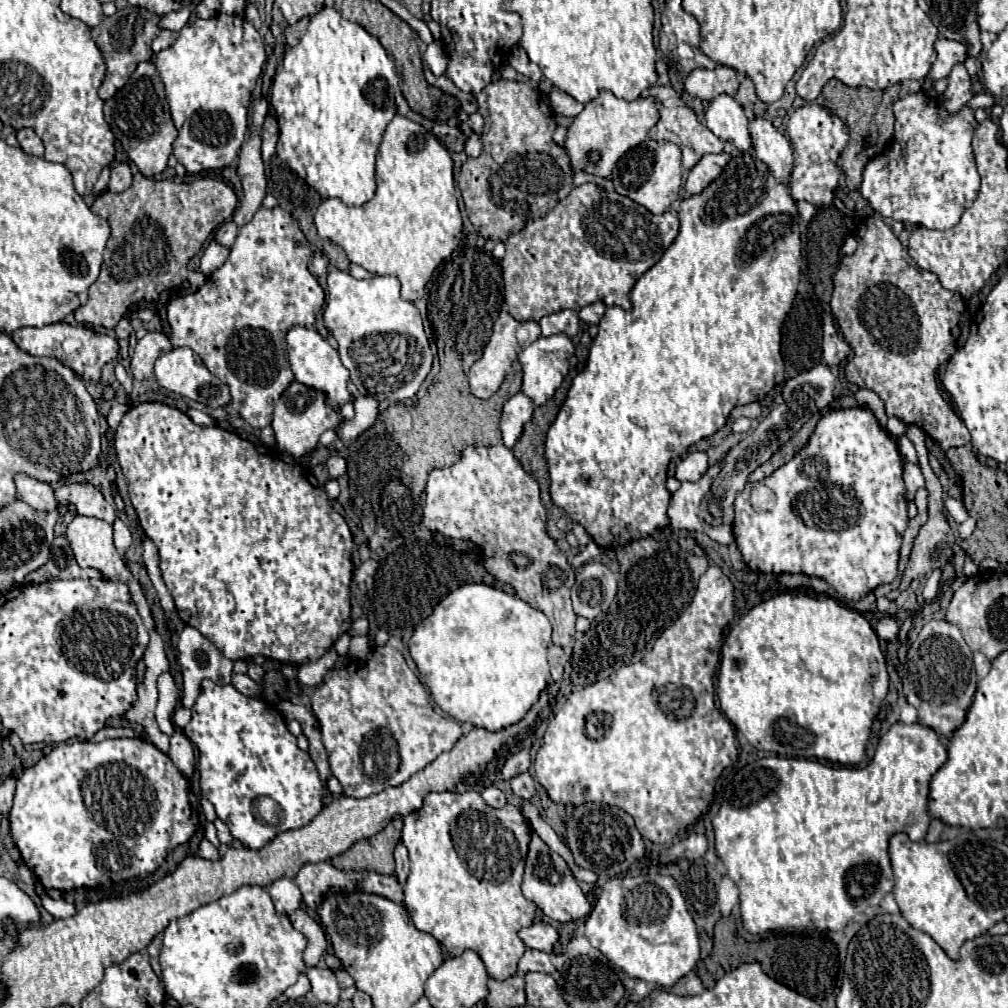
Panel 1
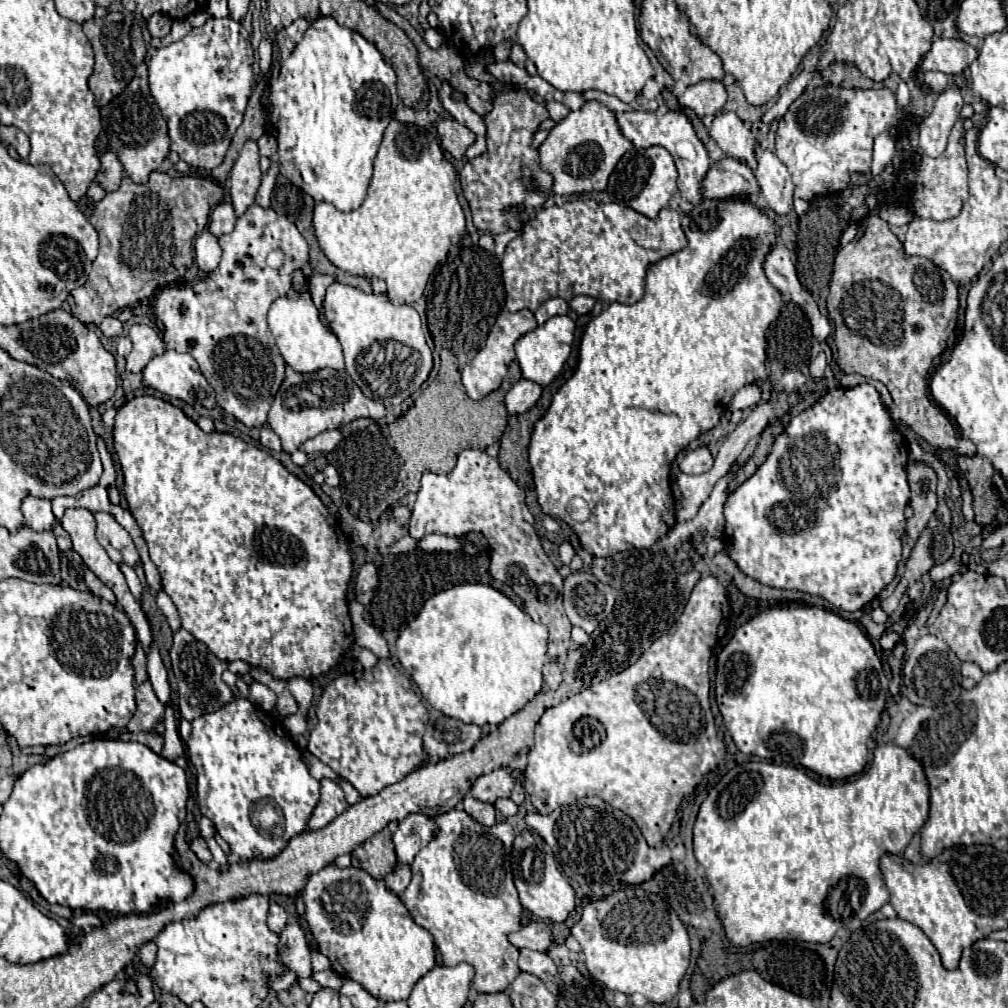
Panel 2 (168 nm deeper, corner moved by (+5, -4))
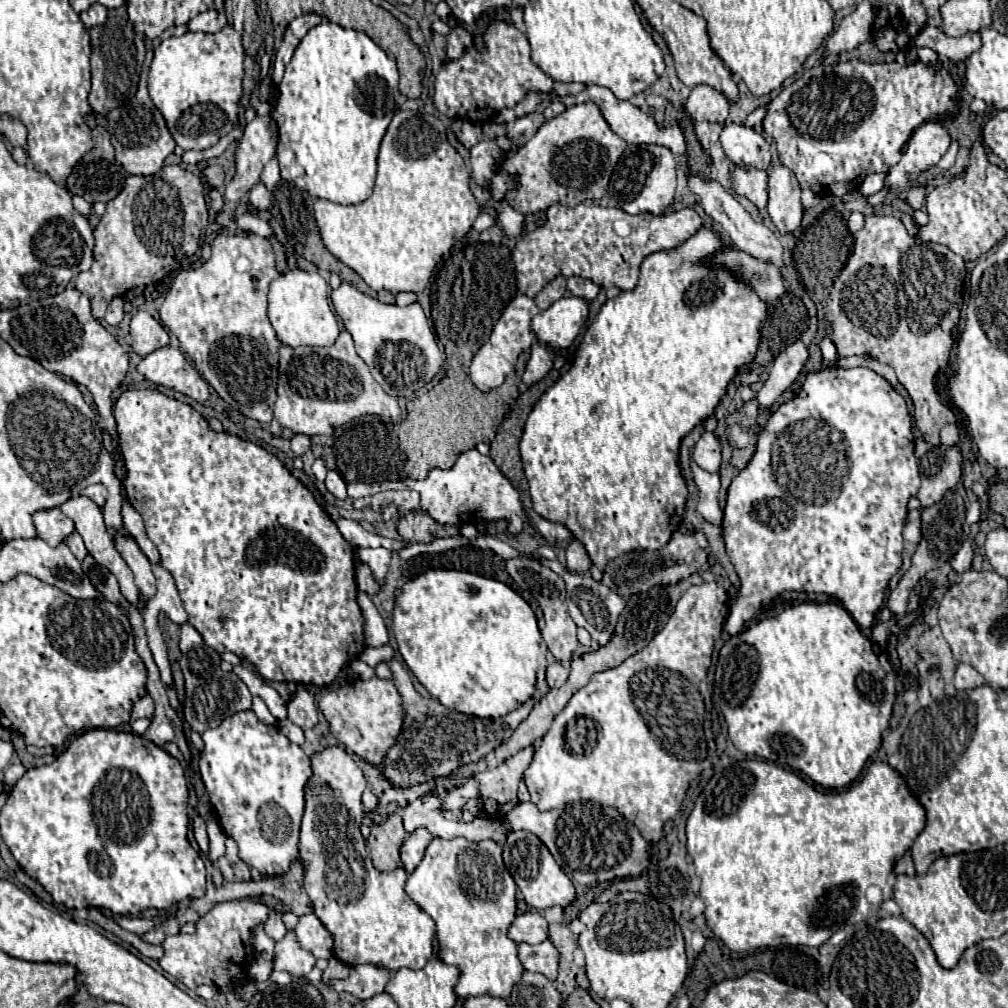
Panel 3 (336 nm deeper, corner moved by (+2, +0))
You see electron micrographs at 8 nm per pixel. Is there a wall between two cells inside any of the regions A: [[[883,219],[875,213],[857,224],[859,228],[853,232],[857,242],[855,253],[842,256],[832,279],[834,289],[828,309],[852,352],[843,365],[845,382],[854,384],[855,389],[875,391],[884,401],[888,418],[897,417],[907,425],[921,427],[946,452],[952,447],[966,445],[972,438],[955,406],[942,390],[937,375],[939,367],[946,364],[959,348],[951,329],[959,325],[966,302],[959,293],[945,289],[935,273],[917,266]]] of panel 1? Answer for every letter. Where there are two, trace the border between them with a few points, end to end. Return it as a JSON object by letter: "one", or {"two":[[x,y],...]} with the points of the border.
{"A":"one"}

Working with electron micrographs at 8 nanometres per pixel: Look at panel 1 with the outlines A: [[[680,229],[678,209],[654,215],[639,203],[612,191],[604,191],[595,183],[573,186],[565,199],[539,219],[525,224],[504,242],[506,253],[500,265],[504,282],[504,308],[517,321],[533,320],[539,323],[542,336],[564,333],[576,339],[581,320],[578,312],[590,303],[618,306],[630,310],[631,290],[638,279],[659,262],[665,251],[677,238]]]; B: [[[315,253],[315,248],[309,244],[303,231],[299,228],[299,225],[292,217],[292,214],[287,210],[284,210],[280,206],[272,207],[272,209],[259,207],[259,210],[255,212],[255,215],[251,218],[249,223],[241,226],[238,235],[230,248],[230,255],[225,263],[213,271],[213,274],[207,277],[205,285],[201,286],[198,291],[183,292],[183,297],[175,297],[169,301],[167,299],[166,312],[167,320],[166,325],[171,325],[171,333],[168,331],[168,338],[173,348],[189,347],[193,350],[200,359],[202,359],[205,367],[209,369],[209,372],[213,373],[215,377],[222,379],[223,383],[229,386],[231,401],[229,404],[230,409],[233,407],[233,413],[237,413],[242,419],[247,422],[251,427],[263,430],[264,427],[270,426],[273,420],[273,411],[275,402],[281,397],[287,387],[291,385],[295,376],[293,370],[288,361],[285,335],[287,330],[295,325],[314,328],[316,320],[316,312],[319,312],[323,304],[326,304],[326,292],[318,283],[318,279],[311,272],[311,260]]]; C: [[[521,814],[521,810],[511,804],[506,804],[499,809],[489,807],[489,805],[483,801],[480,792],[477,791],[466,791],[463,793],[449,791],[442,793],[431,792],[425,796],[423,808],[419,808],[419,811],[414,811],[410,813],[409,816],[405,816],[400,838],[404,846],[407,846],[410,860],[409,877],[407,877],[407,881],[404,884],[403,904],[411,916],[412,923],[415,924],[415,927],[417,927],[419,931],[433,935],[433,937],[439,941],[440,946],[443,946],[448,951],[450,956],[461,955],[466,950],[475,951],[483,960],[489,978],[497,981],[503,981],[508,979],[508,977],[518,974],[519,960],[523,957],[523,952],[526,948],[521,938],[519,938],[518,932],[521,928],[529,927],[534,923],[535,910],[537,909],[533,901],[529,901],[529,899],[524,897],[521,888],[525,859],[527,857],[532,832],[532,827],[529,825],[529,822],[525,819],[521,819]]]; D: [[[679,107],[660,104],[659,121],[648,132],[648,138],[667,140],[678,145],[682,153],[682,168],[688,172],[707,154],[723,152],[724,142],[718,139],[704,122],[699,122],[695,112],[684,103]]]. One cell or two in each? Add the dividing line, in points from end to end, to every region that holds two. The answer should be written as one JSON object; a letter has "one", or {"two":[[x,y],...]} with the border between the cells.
{"A":{"two":[[577,312],[572,308],[562,308],[545,314],[537,321]]},"B":"one","C":"one","D":"one"}

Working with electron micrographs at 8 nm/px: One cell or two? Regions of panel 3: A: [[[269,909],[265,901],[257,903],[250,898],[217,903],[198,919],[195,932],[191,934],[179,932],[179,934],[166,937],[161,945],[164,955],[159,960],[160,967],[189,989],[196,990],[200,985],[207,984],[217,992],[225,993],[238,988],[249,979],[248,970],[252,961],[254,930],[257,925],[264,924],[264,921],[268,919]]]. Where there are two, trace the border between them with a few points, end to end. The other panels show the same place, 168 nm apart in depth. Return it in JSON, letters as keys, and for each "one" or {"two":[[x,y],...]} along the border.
{"A":"one"}

